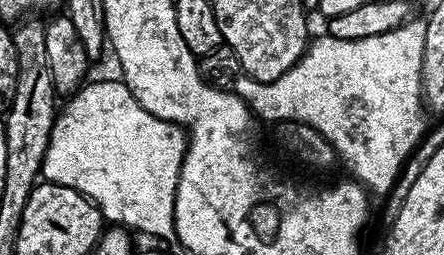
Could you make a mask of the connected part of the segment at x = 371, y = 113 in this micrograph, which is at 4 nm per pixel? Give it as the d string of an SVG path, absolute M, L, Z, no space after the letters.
M412 18L403 26L393 29L389 33L381 33L377 37L361 37L360 39L338 39L326 33L320 33L314 36L313 41L308 42L307 50L303 56L299 58L295 64L290 67L281 77L277 77L268 83L262 83L256 79L240 77L235 80L233 90L236 95L246 101L251 106L252 111L260 120L272 119L272 124L278 125L284 121L293 123L309 123L313 129L317 129L317 133L321 133L321 137L325 137L325 141L331 143L331 148L337 152L340 160L347 162L347 167L351 171L355 171L354 178L362 182L364 188L369 189L372 196L386 196L388 190L395 183L396 174L403 170L405 157L410 155L412 150L419 146L423 141L424 132L422 130L415 131L423 123L423 111L425 112L425 100L423 94L423 50L425 49L425 29L426 22L422 18Z

